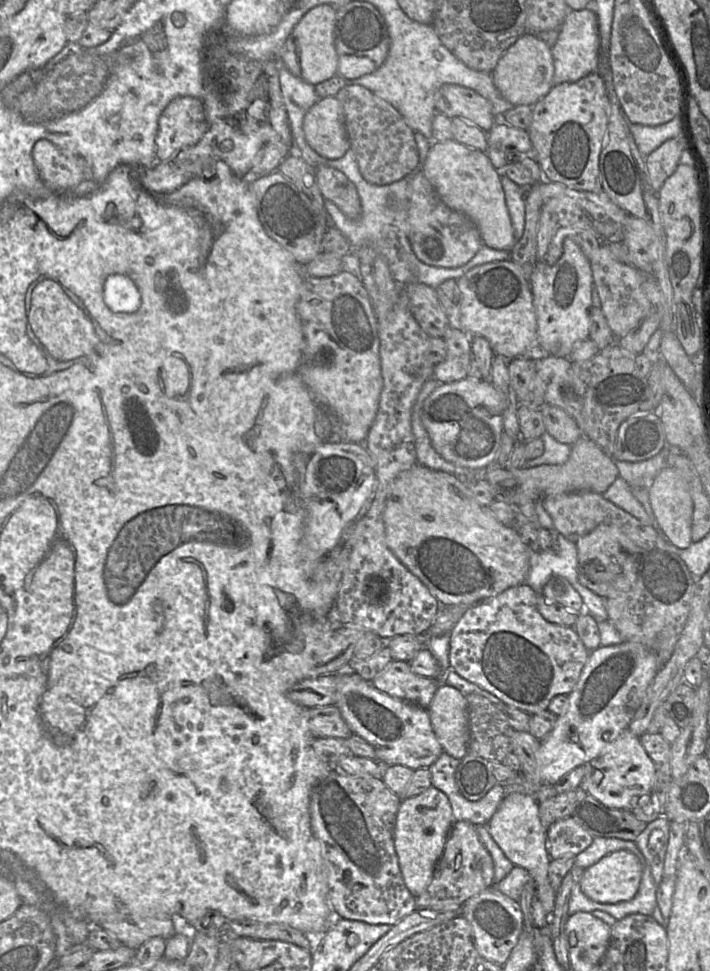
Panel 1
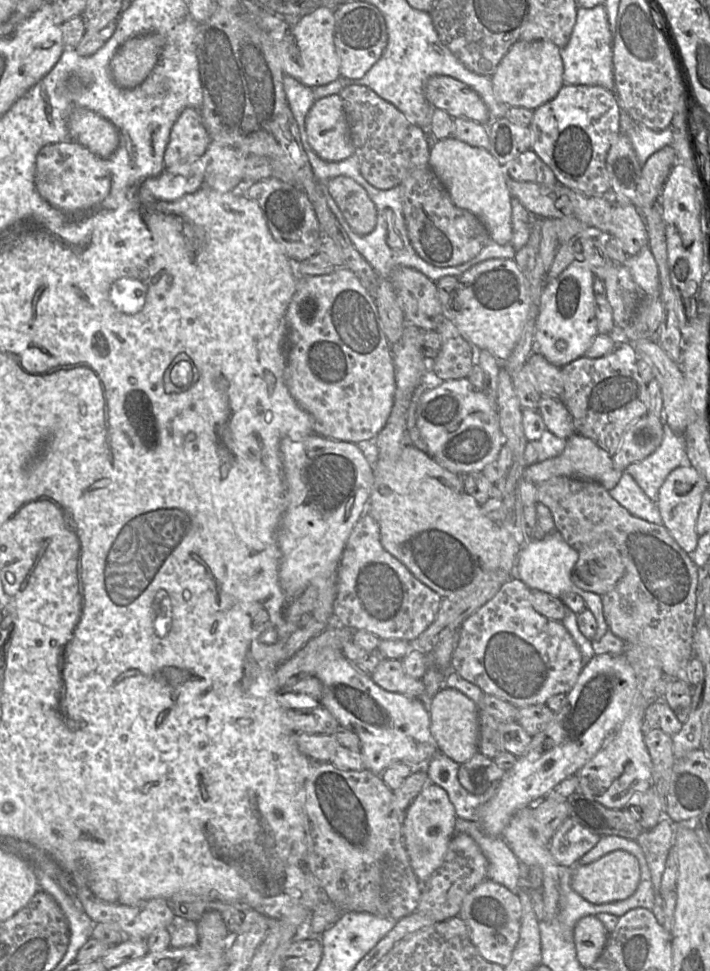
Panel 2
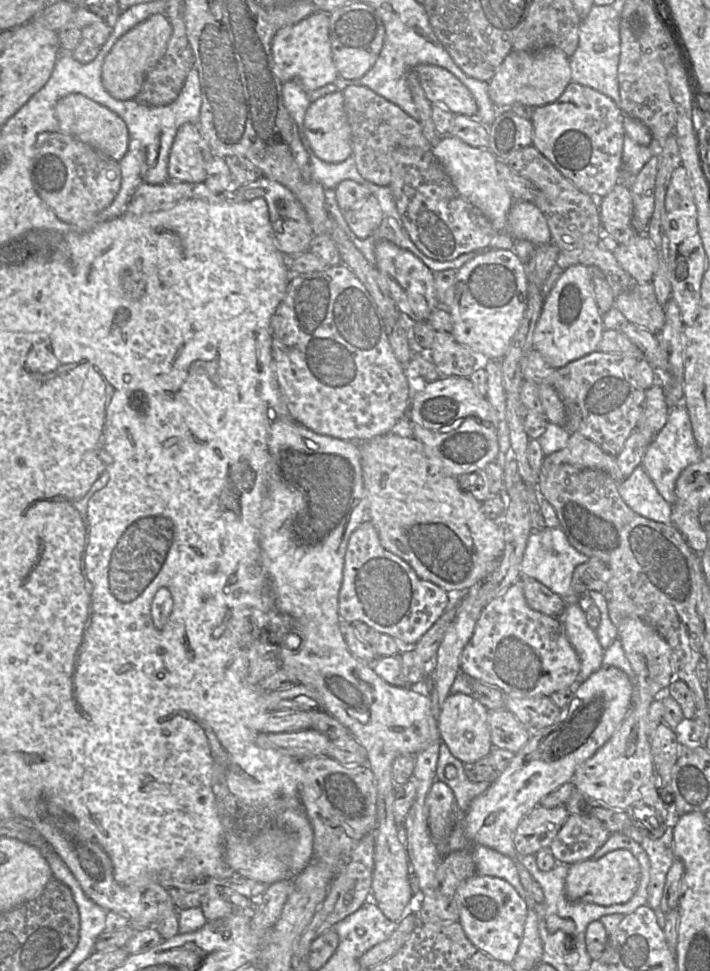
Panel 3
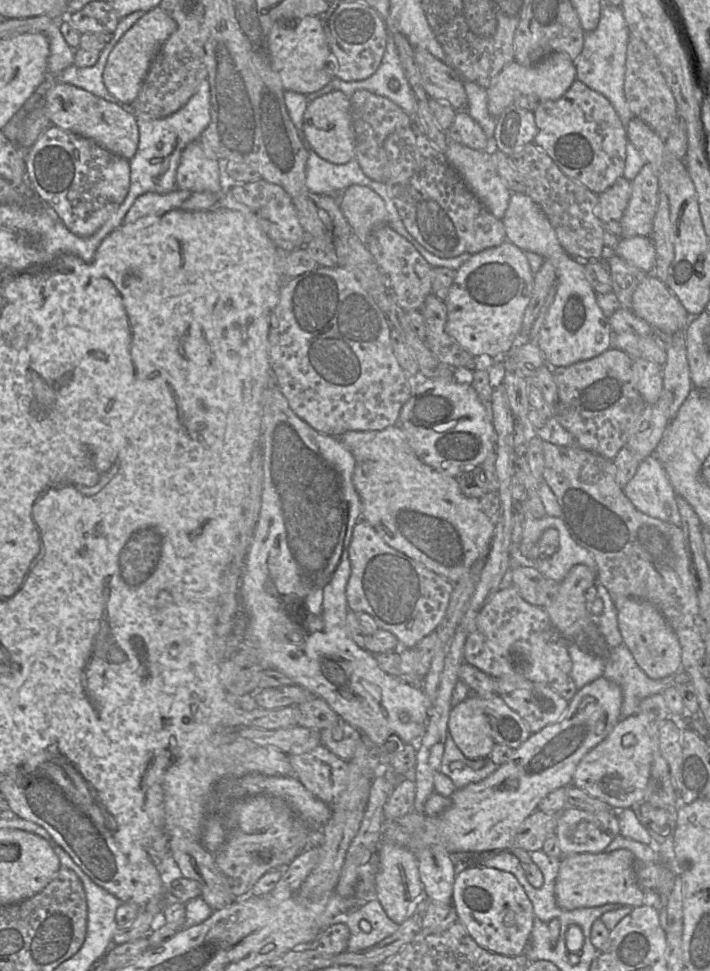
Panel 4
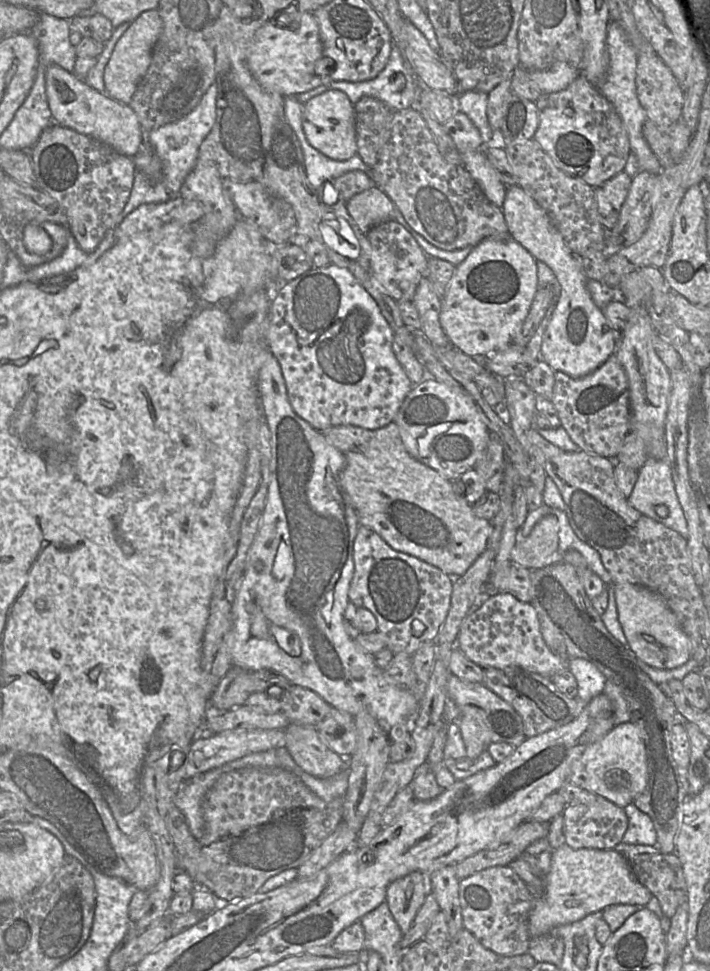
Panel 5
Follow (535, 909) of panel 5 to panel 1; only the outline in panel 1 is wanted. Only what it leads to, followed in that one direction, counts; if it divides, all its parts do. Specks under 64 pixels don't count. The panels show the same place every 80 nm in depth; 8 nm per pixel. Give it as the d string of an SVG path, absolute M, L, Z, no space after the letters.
M618 850L584 869L580 887L595 902L616 904L636 895L642 872L643 864L635 854Z

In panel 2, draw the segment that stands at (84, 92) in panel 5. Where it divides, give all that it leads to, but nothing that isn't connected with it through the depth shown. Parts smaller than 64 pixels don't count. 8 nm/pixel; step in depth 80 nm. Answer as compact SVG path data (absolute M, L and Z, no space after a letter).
M75 108L68 118L70 139L101 158L109 158L118 148L118 129L107 119L87 108Z

